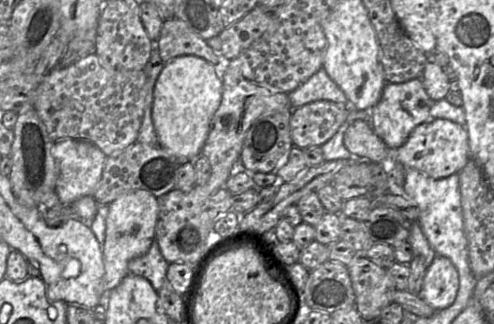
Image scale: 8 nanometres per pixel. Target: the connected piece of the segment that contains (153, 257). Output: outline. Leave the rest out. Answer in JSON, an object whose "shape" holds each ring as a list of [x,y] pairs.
{"shape":[[[154,239],[146,254],[132,259],[128,263],[129,274],[146,278],[158,292],[167,281],[166,273],[169,263],[165,260],[157,241]]]}

